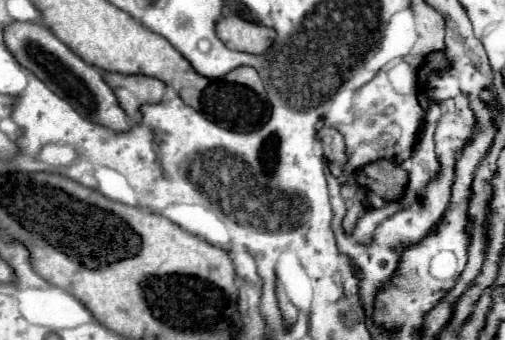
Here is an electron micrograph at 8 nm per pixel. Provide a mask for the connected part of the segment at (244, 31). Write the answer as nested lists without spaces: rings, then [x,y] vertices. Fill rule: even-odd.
[[[238,16],[222,18],[216,30],[218,30],[220,40],[228,48],[240,50],[240,52],[264,54],[274,44],[274,28],[268,28],[258,22],[242,20]]]

